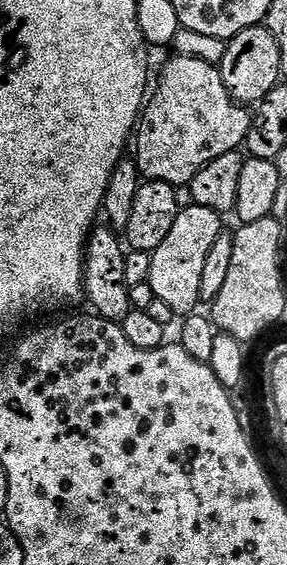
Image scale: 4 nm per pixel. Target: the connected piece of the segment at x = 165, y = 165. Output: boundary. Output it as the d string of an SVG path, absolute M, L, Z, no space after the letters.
M179 55L176 59L171 59L163 67L163 72L159 75L159 84L154 84L153 90L150 92L149 98L146 100L145 106L139 116L137 124L137 134L133 139L133 158L139 167L139 174L144 180L160 179L162 183L170 183L176 189L186 188L192 181L193 177L197 177L197 173L201 169L205 169L205 165L209 165L209 161L217 161L217 157L221 157L224 153L230 151L238 151L247 142L247 134L251 128L252 112L248 110L244 104L236 103L230 93L225 89L223 78L219 72L218 66L214 62L206 63L203 59L194 59L191 55Z

